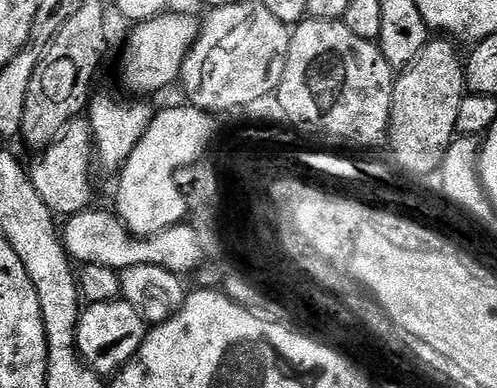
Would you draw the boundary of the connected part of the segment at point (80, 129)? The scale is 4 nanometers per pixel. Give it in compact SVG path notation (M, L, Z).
M77 116L64 127L59 138L43 151L33 166L30 177L38 196L51 208L53 215L71 216L89 209L92 202L92 162L94 166L94 143L92 127L84 116Z

